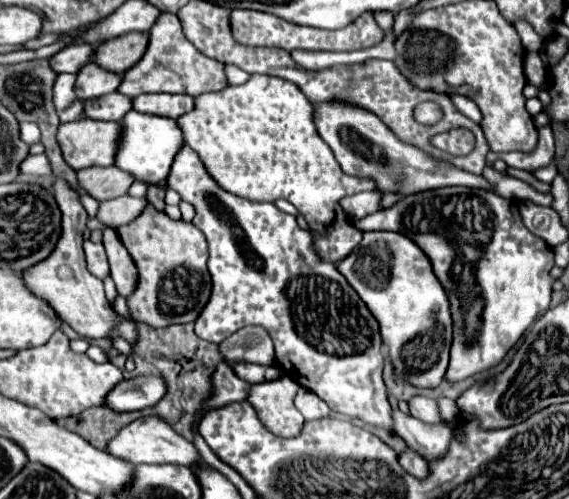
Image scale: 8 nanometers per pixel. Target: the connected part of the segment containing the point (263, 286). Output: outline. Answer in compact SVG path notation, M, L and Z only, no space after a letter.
M183 145L183 149L177 153L167 181L183 201L195 207L195 217L191 223L205 233L209 243L207 265L213 279L213 291L211 301L195 321L195 333L201 339L219 345L241 327L261 325L269 331L275 343L277 363L289 379L313 391L329 405L331 411L393 431L391 405L387 401L387 389L381 377L383 339L379 333L379 323L359 299L355 289L339 273L337 265L323 261L315 253L309 231L301 229L293 215L279 211L273 203L255 203L223 191L203 169L203 163L195 151L191 151L187 145Z

